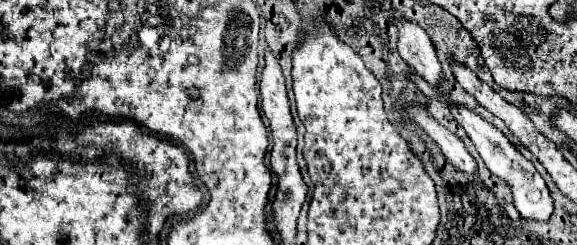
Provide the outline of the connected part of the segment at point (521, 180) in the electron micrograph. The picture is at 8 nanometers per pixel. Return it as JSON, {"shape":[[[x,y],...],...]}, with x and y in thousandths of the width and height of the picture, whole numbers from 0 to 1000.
{"shape":[[[783,424],[783,465],[794,490],[794,506],[808,531],[815,571],[821,580],[821,596],[825,596],[828,629],[835,637],[835,653],[842,661],[846,694],[853,710],[860,710],[863,727],[870,727],[873,743],[880,743],[880,759],[887,767],[887,792],[891,792],[891,841],[901,865],[901,882],[915,890],[915,898],[939,898],[939,906],[946,906],[957,882],[957,857],[960,857],[957,800],[953,800],[953,784],[950,784],[950,767],[943,751],[943,727],[925,686],[925,669],[901,629],[901,612],[873,555],[870,531],[853,514],[832,465],[818,457],[815,441],[808,441],[801,424],[797,433]]]}

